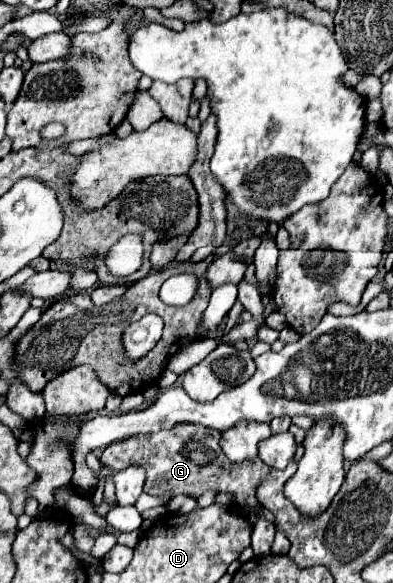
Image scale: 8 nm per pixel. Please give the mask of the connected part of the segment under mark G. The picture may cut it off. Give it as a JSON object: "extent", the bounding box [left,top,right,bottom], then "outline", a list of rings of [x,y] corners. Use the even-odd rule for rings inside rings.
{"extent":[101,425,271,507],"outline":[[[175,425],[169,431],[159,431],[147,437],[129,437],[109,445],[101,453],[101,463],[115,471],[123,471],[129,465],[143,467],[147,475],[143,491],[147,495],[175,497],[179,493],[187,493],[197,499],[205,491],[213,489],[217,493],[227,491],[235,495],[235,503],[241,507],[257,507],[259,501],[255,497],[255,487],[263,477],[267,477],[271,467],[263,463],[263,471],[253,471],[253,461],[229,461],[219,447],[219,439],[221,431],[207,429],[203,425]]]}

